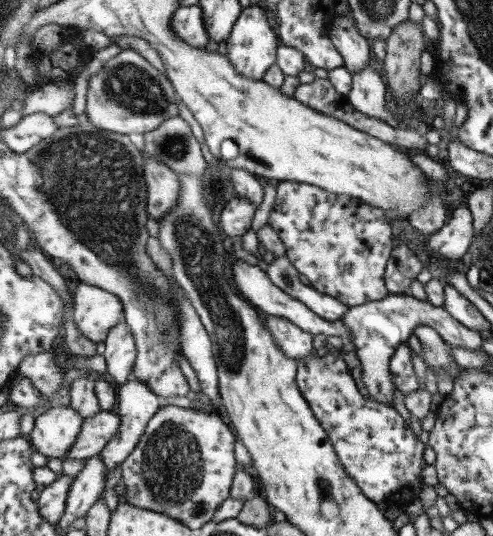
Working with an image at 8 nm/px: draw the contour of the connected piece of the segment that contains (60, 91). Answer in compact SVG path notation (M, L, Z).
M50 84L41 89L36 88L28 95L22 114L30 116L30 114L44 112L44 114L50 114L50 116L55 117L66 111L66 109L70 109L74 94L73 86L60 87L56 84Z

